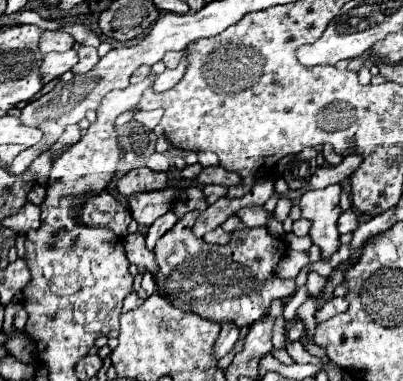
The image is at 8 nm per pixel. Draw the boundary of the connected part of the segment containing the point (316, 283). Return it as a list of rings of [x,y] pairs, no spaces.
[[[308,272],[308,282],[306,282],[306,286],[308,286],[310,296],[320,294],[320,290],[324,288],[324,282],[326,282],[326,278],[322,278],[320,274],[316,274],[316,272]]]

